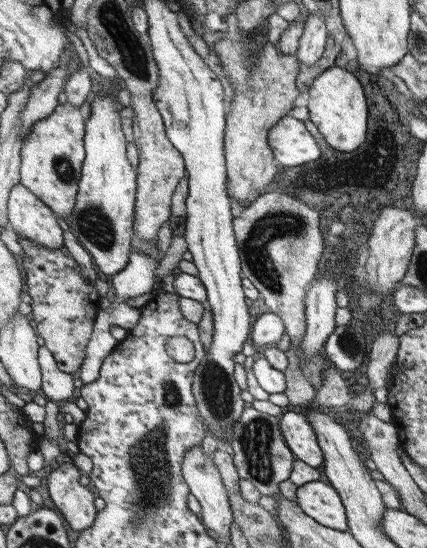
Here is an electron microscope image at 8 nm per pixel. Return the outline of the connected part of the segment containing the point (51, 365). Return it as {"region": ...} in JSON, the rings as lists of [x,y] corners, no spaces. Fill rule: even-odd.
{"region":[[[46,346],[41,349],[40,358],[45,384],[43,394],[51,402],[67,402],[76,392],[76,380],[82,379],[82,369],[75,374],[64,372],[60,369],[54,352]]]}

